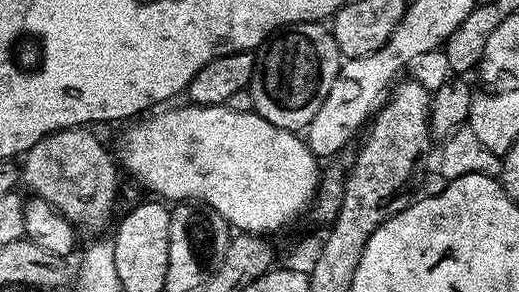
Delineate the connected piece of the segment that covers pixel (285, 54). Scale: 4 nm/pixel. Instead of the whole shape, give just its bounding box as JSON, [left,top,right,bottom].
[249,22,341,132]

